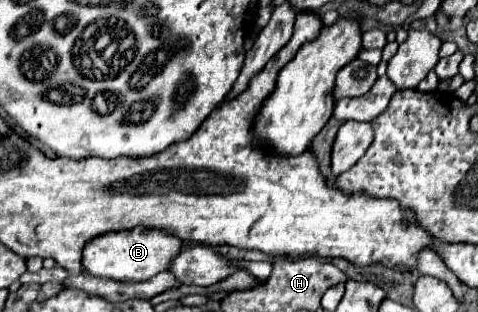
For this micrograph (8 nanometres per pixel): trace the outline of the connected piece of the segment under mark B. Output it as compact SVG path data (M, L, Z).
M137 226L125 232L109 232L93 238L83 250L83 266L91 276L113 278L113 280L147 280L159 272L171 268L173 258L181 252L181 240L175 234L167 234L159 228Z

